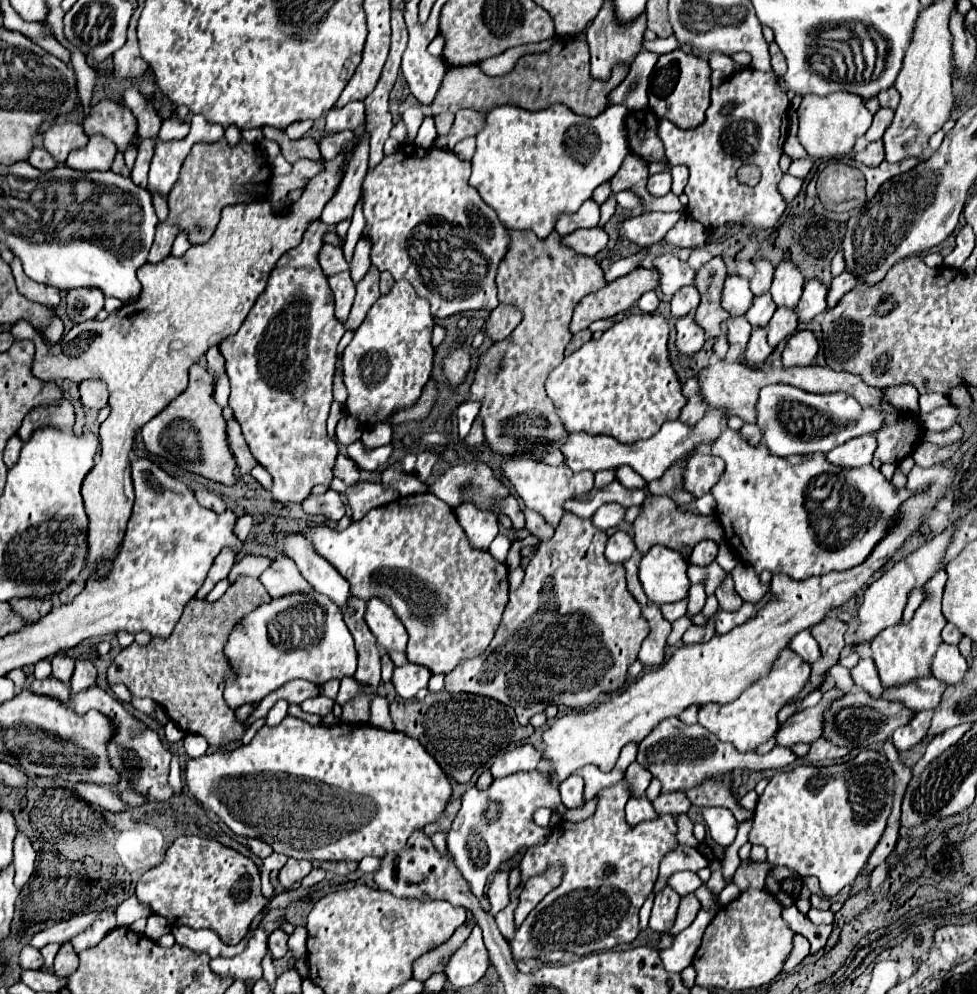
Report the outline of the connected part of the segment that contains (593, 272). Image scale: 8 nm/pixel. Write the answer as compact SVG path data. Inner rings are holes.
M509 231L509 235L511 235L511 247L497 271L497 291L501 303L515 305L523 311L523 321L513 329L513 333L507 339L503 339L501 343L493 343L489 347L489 351L479 361L475 383L471 385L471 399L479 399L483 403L479 417L483 419L485 439L495 453L507 457L521 455L527 451L539 451L559 441L563 435L567 435L567 431L563 429L557 417L553 401L547 397L543 385L547 375L553 371L553 367L557 367L563 361L563 351L571 339L569 319L573 315L575 305L585 295L607 285L603 281L603 271L599 263L591 257L579 257L571 249L563 247L557 233L551 235L551 245L541 241L537 235L533 235L533 231ZM499 363L503 363L501 371L497 375L491 375L491 369L497 369Z

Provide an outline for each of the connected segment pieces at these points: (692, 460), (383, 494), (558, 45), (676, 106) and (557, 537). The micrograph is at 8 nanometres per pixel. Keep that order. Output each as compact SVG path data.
M695 453L687 459L687 467L683 473L683 489L693 497L701 497L711 491L711 487L719 481L725 471L725 463L721 457Z
M333 479L331 489L335 489L337 493L347 497L347 505L349 505L353 521L361 521L371 509L383 507L383 505L395 501L397 497L401 497L397 489L385 487L381 483L365 483L365 487L357 483L357 485L349 487L341 479Z
M579 35L575 37L557 37L555 43L543 53L527 53L519 57L515 67L501 77L483 75L477 65L457 67L445 73L443 83L431 103L433 115L443 111L457 113L459 109L473 109L487 113L493 107L511 103L523 107L527 111L545 109L553 103L563 103L577 115L597 117L599 111L607 109L609 93L627 77L629 67L613 67L613 75L609 79L593 79L589 73L589 49L585 39Z
M681 49L659 55L659 61L653 67L651 83L649 83L649 107L659 119L669 119L681 129L693 129L705 119L705 109L709 107L709 91L711 91L711 69L705 59L697 59L697 55L689 55Z
M565 513L555 529L555 535L545 543L539 543L533 559L525 567L525 579L519 589L509 595L503 621L489 647L475 659L465 661L445 675L443 691L497 699L499 703L515 709L521 725L527 725L535 713L545 711L549 705L583 709L599 695L619 691L625 685L629 665L637 659L641 641L649 635L649 623L641 617L639 603L625 587L623 565L609 563L605 559L605 543L607 535L593 527L591 519Z

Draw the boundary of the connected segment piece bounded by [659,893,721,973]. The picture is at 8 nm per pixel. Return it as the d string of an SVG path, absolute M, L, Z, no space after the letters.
M713 893L713 897L715 897L715 907L701 909L697 913L695 921L673 939L673 945L669 949L663 949L659 953L661 961L665 965L665 971L669 971L669 973L681 973L685 967L691 965L693 955L697 953L697 949L701 945L701 939L703 939L703 933L705 933L707 925L711 923L711 919L715 917L717 909L721 907L719 893Z

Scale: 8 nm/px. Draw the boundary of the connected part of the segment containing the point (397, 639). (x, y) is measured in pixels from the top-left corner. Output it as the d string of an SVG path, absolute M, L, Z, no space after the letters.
M373 597L367 601L367 611L365 611L365 621L373 635L377 637L377 643L385 649L395 649L395 651L405 651L407 647L407 631L403 623L397 619L395 611L383 603L381 599Z

